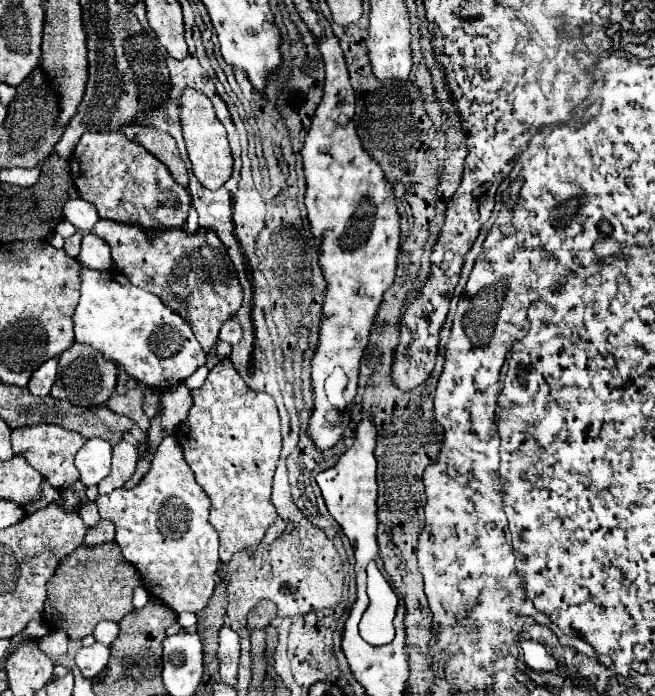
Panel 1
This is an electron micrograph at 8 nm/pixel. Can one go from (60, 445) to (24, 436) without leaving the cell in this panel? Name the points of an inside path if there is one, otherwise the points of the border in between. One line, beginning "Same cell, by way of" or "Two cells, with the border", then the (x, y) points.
Same cell, by way of (42, 446)

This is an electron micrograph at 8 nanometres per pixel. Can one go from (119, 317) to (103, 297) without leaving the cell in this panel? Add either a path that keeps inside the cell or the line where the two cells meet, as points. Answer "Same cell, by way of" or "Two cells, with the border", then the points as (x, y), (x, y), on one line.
Same cell, by way of (110, 308)

